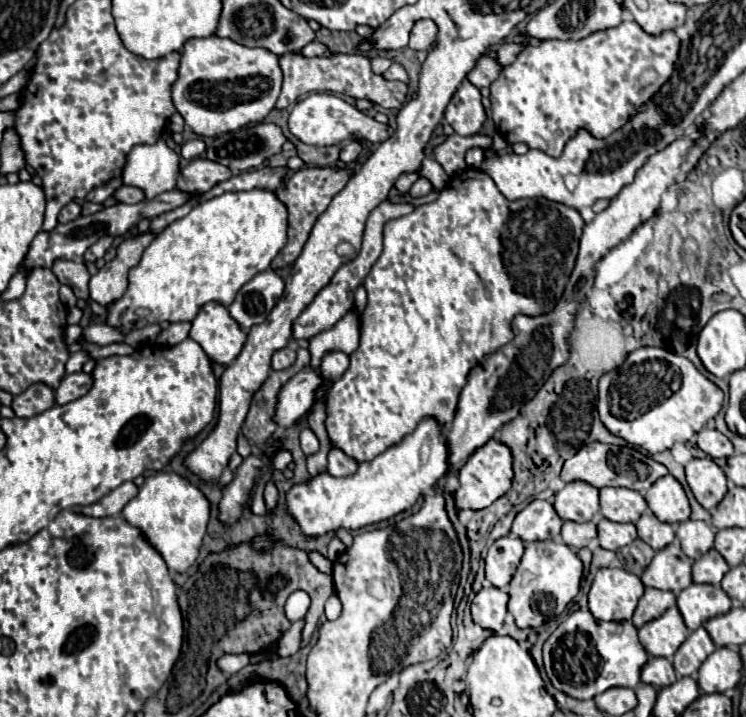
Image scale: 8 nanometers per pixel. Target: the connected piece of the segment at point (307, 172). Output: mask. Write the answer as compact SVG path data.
M306 167L306 169L292 173L286 179L284 187L276 189L276 197L284 203L284 207L288 211L288 241L280 249L276 259L272 259L272 265L270 265L272 269L282 269L282 267L288 267L296 261L296 257L300 255L316 219L326 211L332 197L344 189L344 185L348 183L350 177L352 177L352 171L346 167Z

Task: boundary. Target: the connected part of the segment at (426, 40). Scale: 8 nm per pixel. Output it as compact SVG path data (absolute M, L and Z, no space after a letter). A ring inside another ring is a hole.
M420 19L420 21L414 23L414 27L410 31L410 43L408 43L408 47L410 49L428 49L434 43L436 33L438 33L438 27L436 27L434 21Z

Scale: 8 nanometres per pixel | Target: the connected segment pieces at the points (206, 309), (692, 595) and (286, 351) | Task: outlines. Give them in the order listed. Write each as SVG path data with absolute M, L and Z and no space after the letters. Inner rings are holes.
M206 303L192 321L190 339L194 339L212 363L232 363L244 347L246 333L218 303Z
M694 583L680 591L678 609L684 617L684 623L690 631L698 629L710 617L724 615L730 611L730 597L722 591L722 587L712 587L708 583Z
M292 345L290 347L284 347L284 349L280 349L280 351L276 351L272 355L272 369L276 369L276 371L286 369L286 367L290 367L294 363L294 359L296 359L294 347Z

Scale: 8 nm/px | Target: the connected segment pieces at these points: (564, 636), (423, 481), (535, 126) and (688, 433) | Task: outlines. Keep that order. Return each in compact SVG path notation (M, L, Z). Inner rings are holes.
M588 609L574 611L544 643L544 669L550 683L580 701L592 699L610 687L636 687L646 661L648 655L630 621L598 621Z
M424 419L402 443L386 449L370 463L360 463L354 475L332 477L328 473L318 473L304 483L292 485L286 491L288 513L296 519L306 537L318 537L330 531L336 533L342 527L354 531L410 509L418 495L432 491L448 469L448 447L440 441L440 433L442 429L434 419Z
M626 19L622 21L618 27L612 27L608 31L596 31L596 35L588 35L580 41L542 41L540 45L524 45L524 51L520 51L520 55L516 57L516 61L508 67L502 67L500 75L496 81L492 81L490 85L490 101L492 101L492 119L494 125L498 127L500 135L508 139L508 143L526 143L530 149L538 149L544 151L550 157L560 157L564 145L580 131L586 129L588 133L592 133L592 137L596 139L606 139L612 131L620 129L624 123L628 123L628 119L632 119L632 115L636 115L636 111L640 107L644 107L644 103L648 103L648 99L652 99L652 95L656 95L656 91L660 91L660 87L672 77L674 71L674 63L678 59L678 49L680 49L680 39L674 35L674 31L664 31L662 35L648 35L636 21Z
M640 347L632 351L618 369L604 373L598 381L598 415L604 427L608 427L612 435L622 437L626 443L642 447L648 453L660 453L670 449L676 441L688 441L706 425L708 419L716 417L716 413L722 409L722 401L724 393L712 381L708 381L686 357L660 347Z

